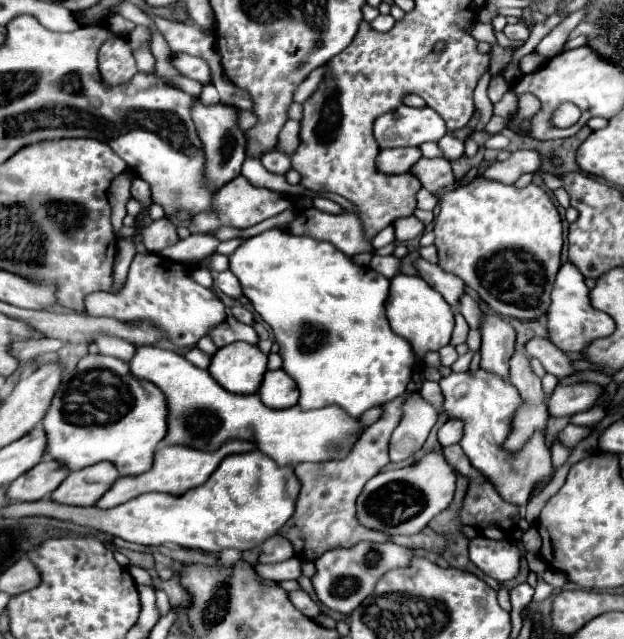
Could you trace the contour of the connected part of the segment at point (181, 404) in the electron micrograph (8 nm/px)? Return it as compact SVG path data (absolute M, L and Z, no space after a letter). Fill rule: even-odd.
M136 348L128 362L130 372L140 380L150 380L164 390L170 406L168 434L162 444L186 444L198 450L218 450L228 438L248 440L280 466L296 466L300 462L344 460L358 442L364 424L352 418L340 406L320 410L302 410L298 404L290 408L268 408L258 394L232 394L224 390L208 370L192 366L184 356L158 348Z

